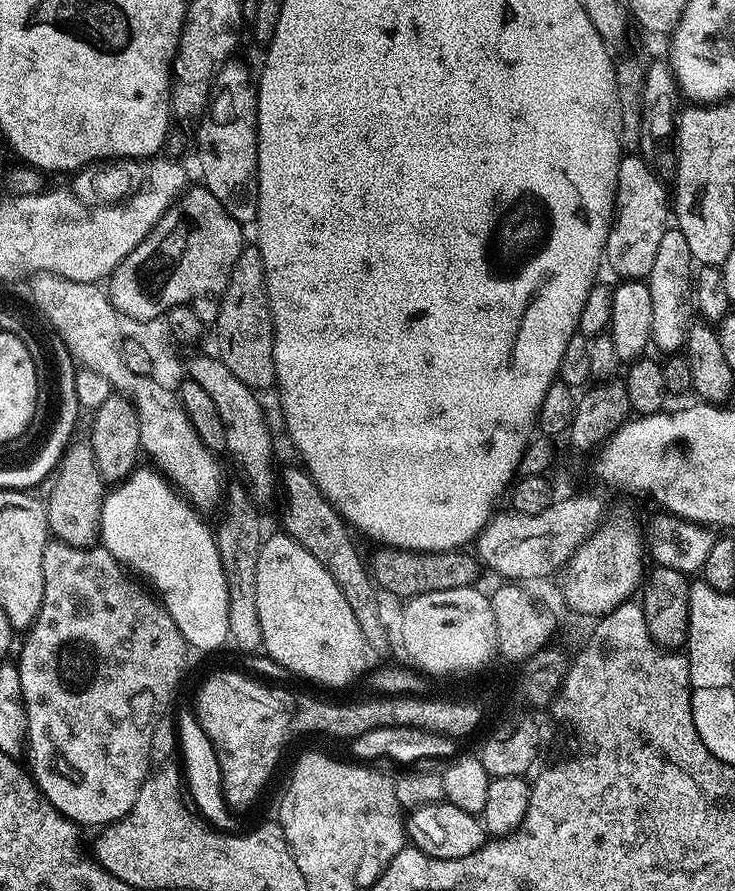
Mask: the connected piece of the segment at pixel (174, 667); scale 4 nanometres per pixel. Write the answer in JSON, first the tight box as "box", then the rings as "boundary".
{"box":[18,539,190,826],"boundary":[[[53,539],[46,546],[42,554],[42,574],[44,575],[44,589],[42,590],[42,606],[38,610],[36,620],[27,629],[24,645],[20,648],[18,663],[22,690],[24,691],[24,705],[28,719],[28,738],[26,741],[26,757],[28,756],[27,771],[30,773],[45,798],[54,805],[62,815],[77,826],[96,824],[107,826],[123,818],[134,806],[134,798],[138,798],[138,790],[142,790],[142,782],[148,776],[150,765],[153,763],[150,754],[150,734],[154,734],[154,726],[160,717],[169,711],[168,703],[184,676],[184,667],[188,664],[190,645],[185,640],[182,630],[170,618],[164,605],[157,602],[151,595],[147,596],[141,585],[122,567],[119,560],[111,556],[102,546],[81,546],[69,544],[66,540]]]}

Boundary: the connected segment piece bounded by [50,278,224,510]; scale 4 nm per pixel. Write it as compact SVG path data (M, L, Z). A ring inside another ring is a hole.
M66 278L66 282L70 283L52 280L52 286L58 286L56 290L62 286L62 302L66 306L62 314L66 314L66 320L55 320L50 325L51 331L60 335L64 343L61 345L81 367L94 370L110 381L115 391L132 401L139 418L141 449L154 460L155 467L190 499L193 507L205 510L216 506L224 488L217 457L198 438L177 395L165 390L150 376L136 375L127 369L122 357L122 342L126 339L125 333L120 333L122 320L107 291L99 283L74 282L70 278Z

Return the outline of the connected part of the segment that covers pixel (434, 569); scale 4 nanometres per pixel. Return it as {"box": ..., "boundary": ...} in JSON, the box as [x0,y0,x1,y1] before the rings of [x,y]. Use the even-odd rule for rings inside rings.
{"box":[370,547,481,601],"boundary":[[[378,547],[370,556],[370,571],[377,589],[381,593],[389,592],[392,596],[401,596],[401,601],[413,600],[422,594],[434,594],[438,590],[458,590],[471,588],[477,583],[481,565],[467,551],[453,550],[450,552],[411,552],[408,548]]]}

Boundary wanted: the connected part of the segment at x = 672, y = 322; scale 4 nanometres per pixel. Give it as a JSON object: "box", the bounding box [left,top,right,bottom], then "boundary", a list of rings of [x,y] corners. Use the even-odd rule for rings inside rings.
{"box":[646,226,694,354],"boundary":[[[669,226],[666,234],[662,234],[658,255],[654,257],[654,266],[646,283],[650,290],[650,302],[654,305],[652,344],[660,347],[664,354],[679,353],[694,322],[694,261],[680,228]]]}

